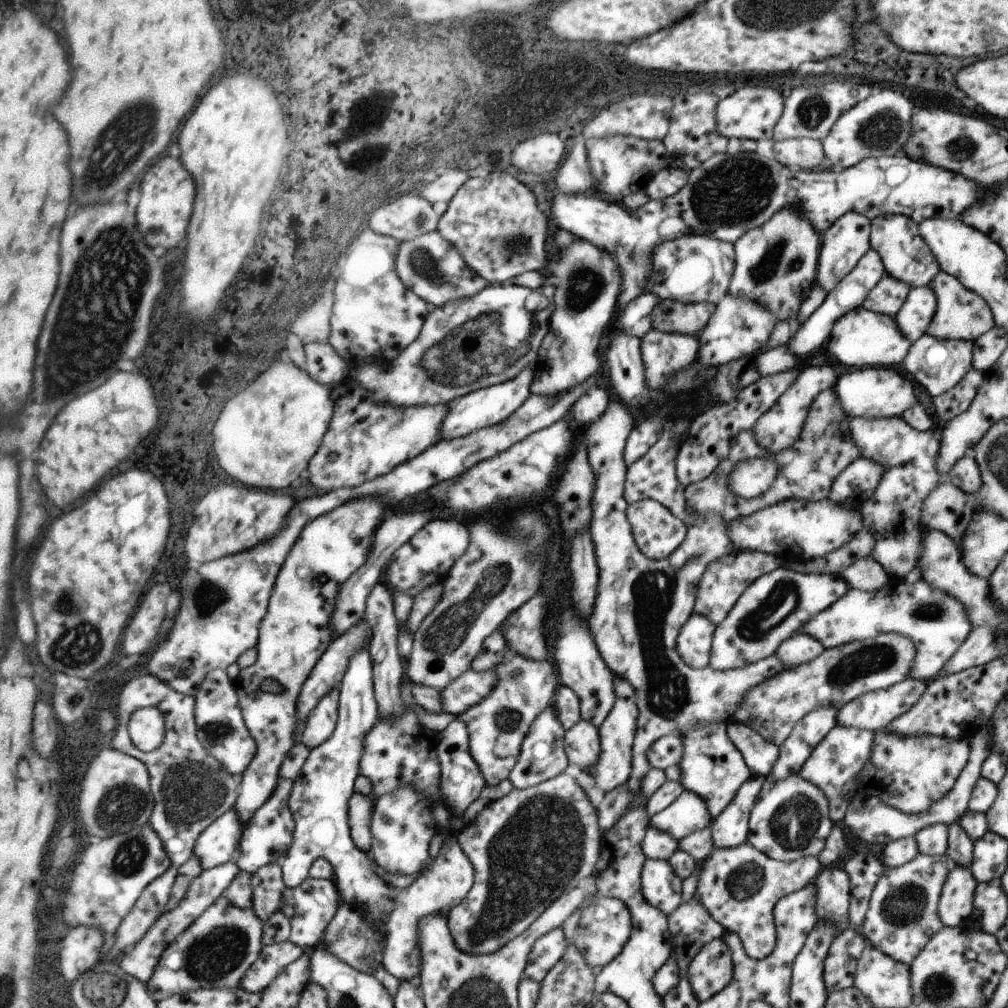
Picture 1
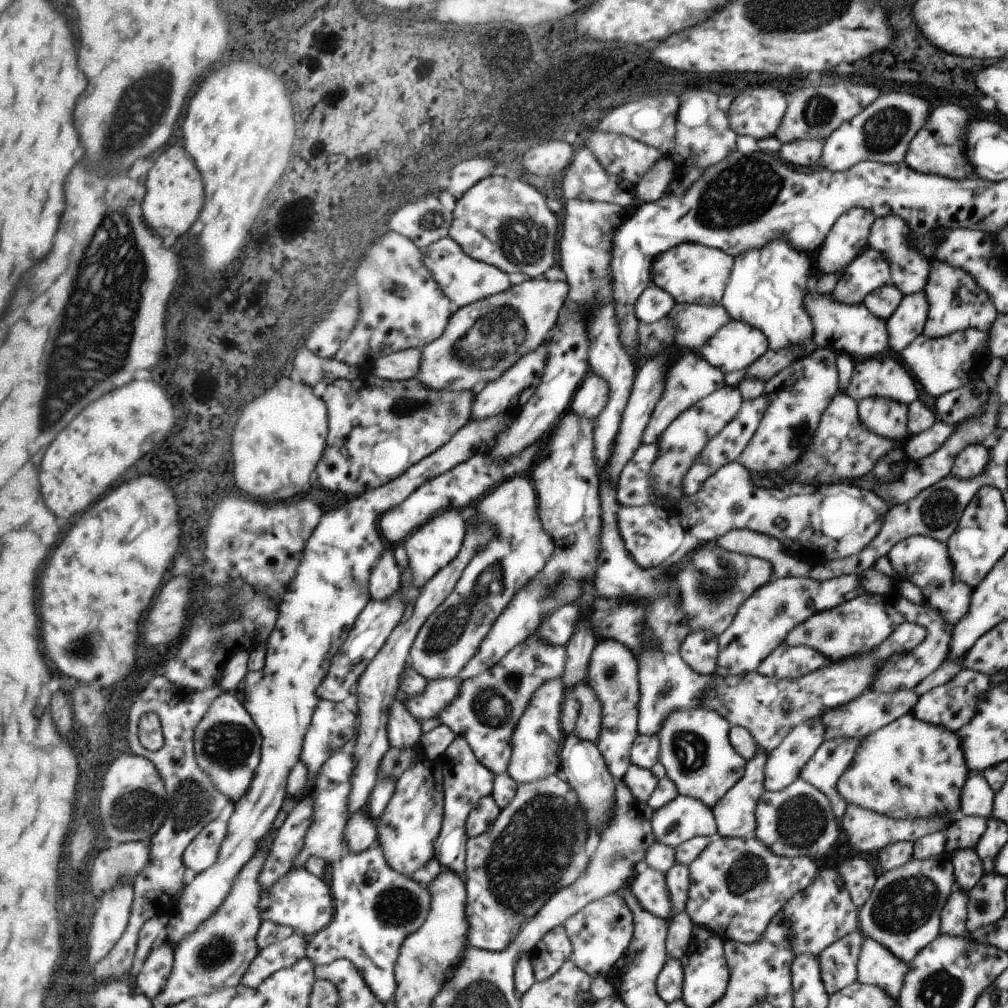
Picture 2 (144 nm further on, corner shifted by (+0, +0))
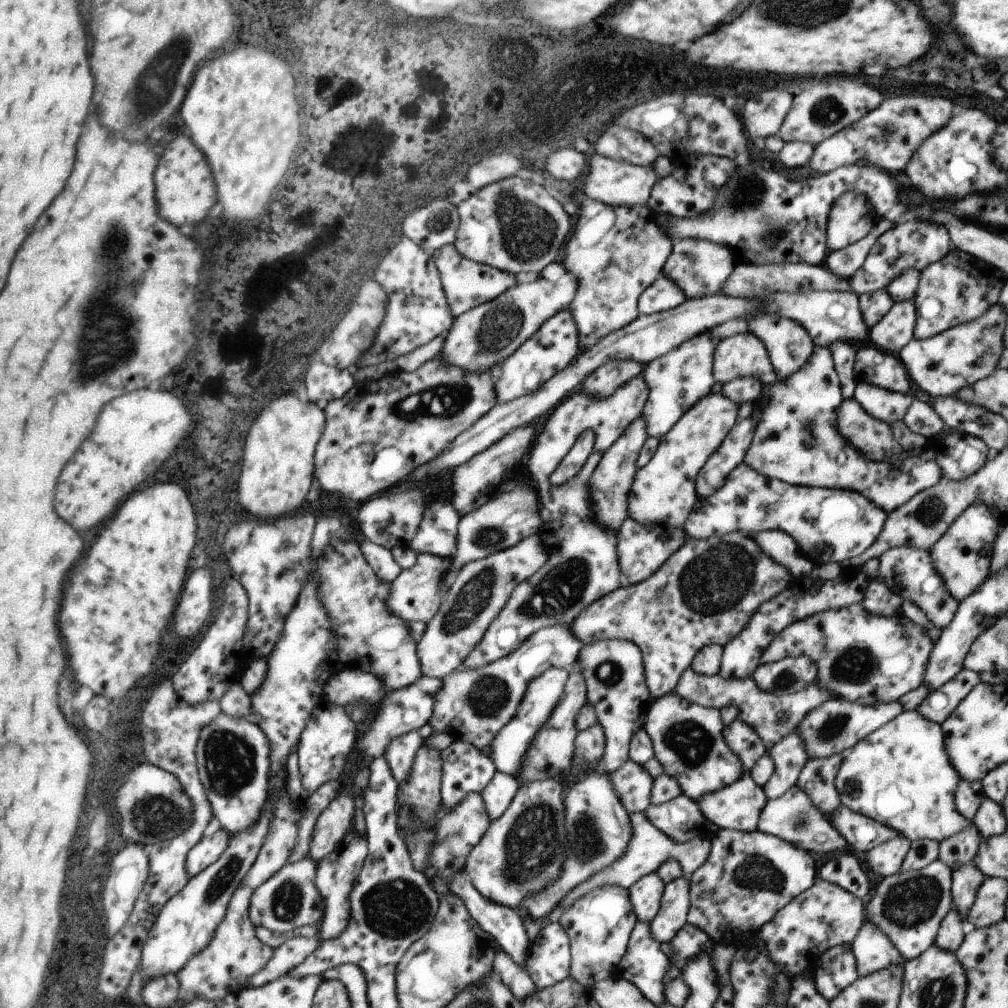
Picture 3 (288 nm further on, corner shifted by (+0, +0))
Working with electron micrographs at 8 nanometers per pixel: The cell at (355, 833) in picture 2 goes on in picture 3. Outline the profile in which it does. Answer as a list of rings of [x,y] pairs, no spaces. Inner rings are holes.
[[[351,828],[351,832],[337,846],[337,850],[331,856],[327,856],[327,860],[319,862],[317,884],[319,884],[319,890],[323,892],[323,898],[325,898],[325,916],[323,916],[323,922],[319,924],[319,936],[323,938],[323,942],[339,940],[343,936],[343,932],[349,930],[349,924],[351,924],[351,918],[353,918],[353,914],[351,914],[353,912],[351,894],[355,890],[357,876],[363,868],[365,858],[369,858],[369,830],[363,836],[359,836],[355,832],[355,828]]]

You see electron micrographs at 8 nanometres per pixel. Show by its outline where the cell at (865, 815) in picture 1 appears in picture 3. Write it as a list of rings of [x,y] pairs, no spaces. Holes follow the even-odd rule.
[[[843,804],[835,808],[835,812],[829,816],[829,822],[847,840],[847,844],[855,850],[855,854],[861,854],[861,856],[869,852],[871,848],[885,844],[887,840],[893,840],[895,836],[899,836],[899,832],[867,816],[861,816]]]

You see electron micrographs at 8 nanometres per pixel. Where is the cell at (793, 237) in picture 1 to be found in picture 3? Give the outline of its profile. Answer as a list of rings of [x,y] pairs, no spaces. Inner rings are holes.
[[[781,316],[747,320],[747,328],[749,334],[755,334],[765,344],[777,382],[785,382],[795,374],[815,350],[815,342],[811,342],[809,332]]]

